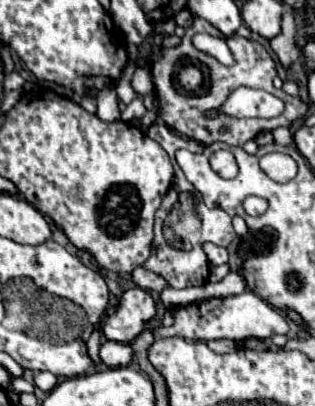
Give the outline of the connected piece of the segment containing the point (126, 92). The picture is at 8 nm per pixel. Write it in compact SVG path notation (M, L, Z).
M129 62L129 64L127 64L127 68L125 68L125 74L121 76L121 82L117 82L117 84L115 84L117 96L119 96L119 100L123 100L125 104L129 104L129 102L137 96L137 92L135 92L135 90L133 90L133 86L131 86L133 70L135 70L135 62Z

